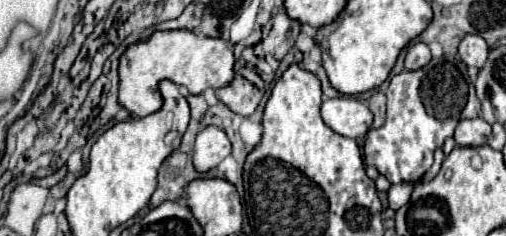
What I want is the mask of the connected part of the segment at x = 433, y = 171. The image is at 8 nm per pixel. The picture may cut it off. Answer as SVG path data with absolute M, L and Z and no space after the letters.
M439 148L434 153L434 162L428 172L425 173L422 180L430 181L432 180L440 171L442 163L445 159L445 154L442 148Z

